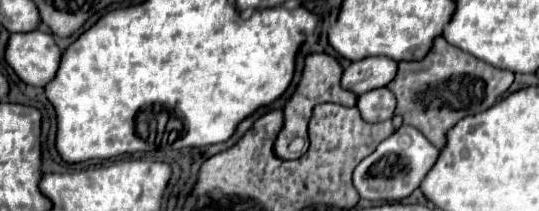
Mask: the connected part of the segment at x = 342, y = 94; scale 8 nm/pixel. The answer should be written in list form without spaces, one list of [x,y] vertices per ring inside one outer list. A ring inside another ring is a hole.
[[[310,53],[310,55],[306,55],[302,77],[300,77],[294,93],[290,95],[290,99],[286,101],[286,105],[282,109],[282,113],[284,113],[284,125],[282,125],[282,129],[280,129],[278,137],[276,137],[276,143],[274,143],[274,151],[276,151],[276,155],[280,159],[294,159],[296,157],[296,155],[288,153],[288,143],[294,137],[304,137],[304,121],[310,117],[314,105],[324,103],[324,101],[340,103],[340,105],[346,105],[346,107],[354,107],[356,105],[356,95],[350,93],[350,91],[340,89],[340,75],[342,75],[342,67],[340,67],[340,63],[334,57],[322,55],[322,53]]]

